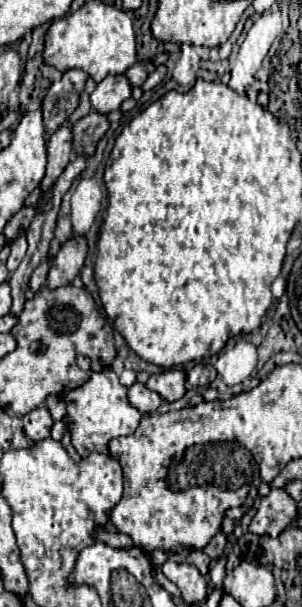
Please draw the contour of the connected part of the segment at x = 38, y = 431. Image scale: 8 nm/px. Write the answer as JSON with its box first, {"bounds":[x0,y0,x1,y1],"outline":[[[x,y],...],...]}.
{"bounds":[23,404,53,442],"outline":[[[43,404],[35,410],[31,410],[27,416],[23,416],[23,432],[33,442],[49,438],[51,426],[53,426],[51,414],[49,414],[47,406],[43,406]]]}

